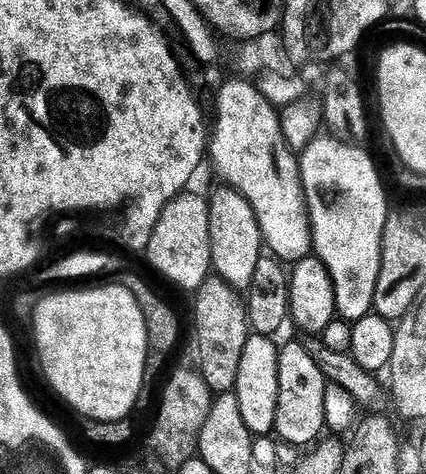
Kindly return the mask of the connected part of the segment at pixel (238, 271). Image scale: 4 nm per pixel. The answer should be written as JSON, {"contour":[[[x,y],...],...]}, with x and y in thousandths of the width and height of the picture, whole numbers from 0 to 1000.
{"contour":[[[535,414],[507,416],[493,430],[488,477],[498,506],[498,565],[505,582],[545,612],[582,614],[599,589],[622,511],[587,432],[561,414]]]}

